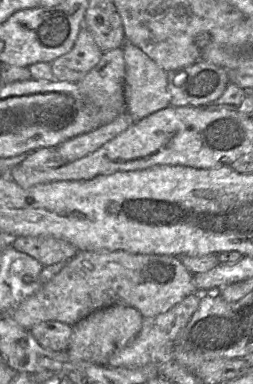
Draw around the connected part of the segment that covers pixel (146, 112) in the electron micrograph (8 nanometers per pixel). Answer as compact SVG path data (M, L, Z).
M125 42L122 48L126 113L138 122L170 105L167 72L133 44Z

